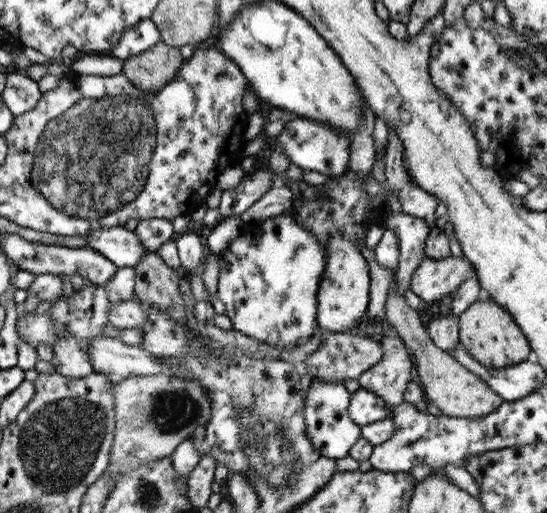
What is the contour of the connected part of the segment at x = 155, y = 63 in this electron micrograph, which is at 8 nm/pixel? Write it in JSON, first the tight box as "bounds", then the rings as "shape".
{"bounds":[122,41,182,92],"shape":[[[159,41],[149,50],[123,60],[122,73],[138,89],[154,92],[174,79],[182,64],[180,49]]]}

